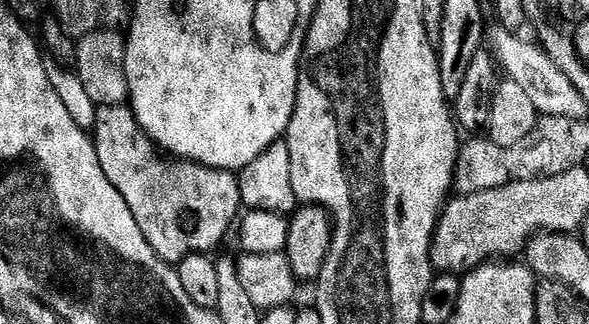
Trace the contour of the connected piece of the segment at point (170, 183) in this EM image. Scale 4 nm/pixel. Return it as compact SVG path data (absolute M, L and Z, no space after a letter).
M127 104L120 106L102 106L96 110L97 117L95 126L92 130L92 138L94 140L94 148L97 149L97 156L100 160L100 167L104 171L104 175L108 177L108 181L116 186L117 191L124 201L128 202L128 207L132 211L132 215L136 219L136 223L140 227L140 231L148 240L148 245L152 246L153 251L158 257L168 264L176 265L190 255L209 254L225 239L226 235L233 230L237 219L242 211L242 198L240 197L240 189L237 174L228 170L218 170L215 167L200 166L198 163L190 163L186 160L180 160L173 156L168 156L158 148L155 143L143 131L138 119L135 117L133 108Z

